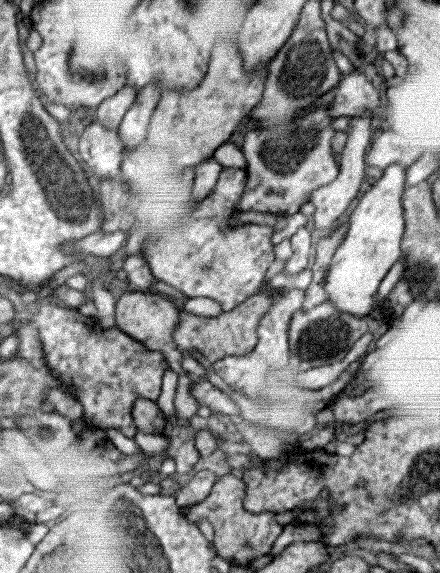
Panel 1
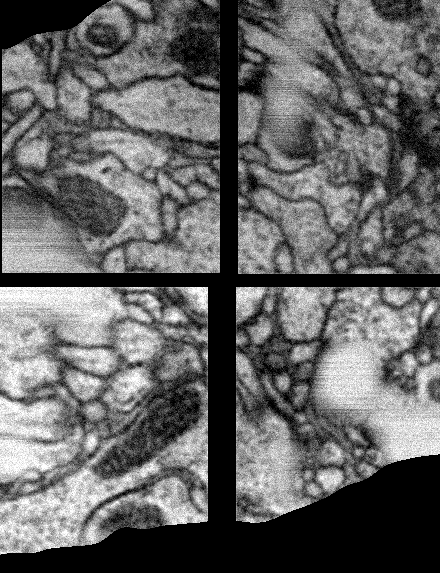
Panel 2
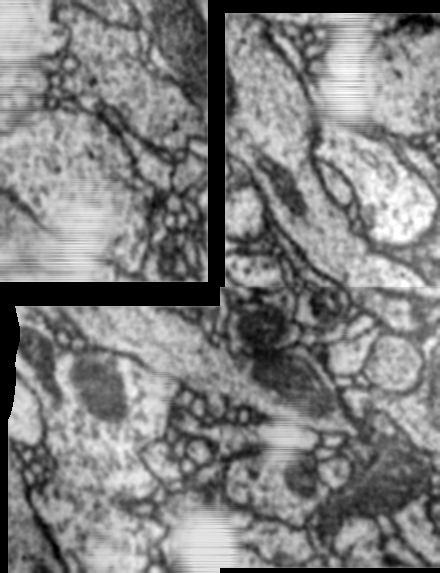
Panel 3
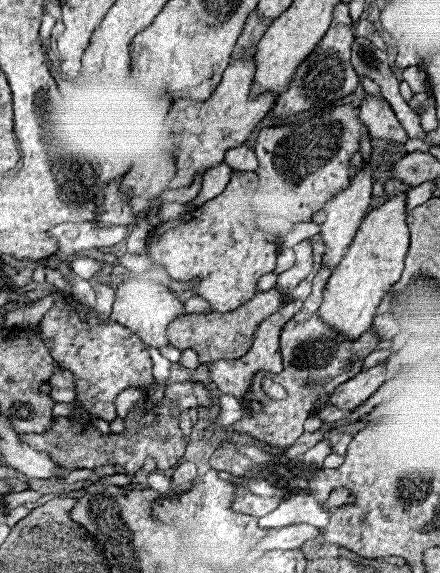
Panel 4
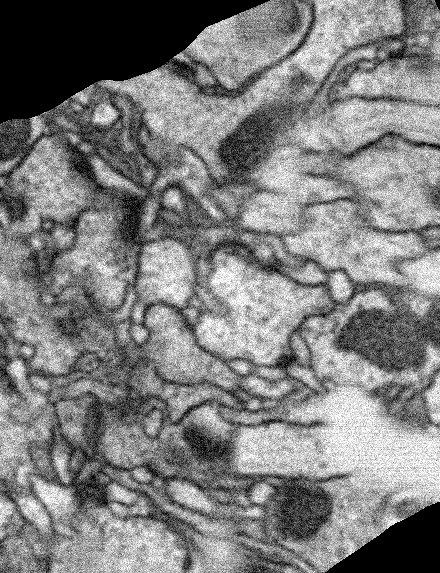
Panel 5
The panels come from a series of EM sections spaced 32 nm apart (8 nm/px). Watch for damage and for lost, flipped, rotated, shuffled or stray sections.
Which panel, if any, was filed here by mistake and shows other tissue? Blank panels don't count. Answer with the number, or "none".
3

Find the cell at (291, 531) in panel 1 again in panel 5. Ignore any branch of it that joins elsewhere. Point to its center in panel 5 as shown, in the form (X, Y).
(33, 513)

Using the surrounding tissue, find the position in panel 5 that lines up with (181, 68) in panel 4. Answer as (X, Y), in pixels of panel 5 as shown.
(393, 191)

